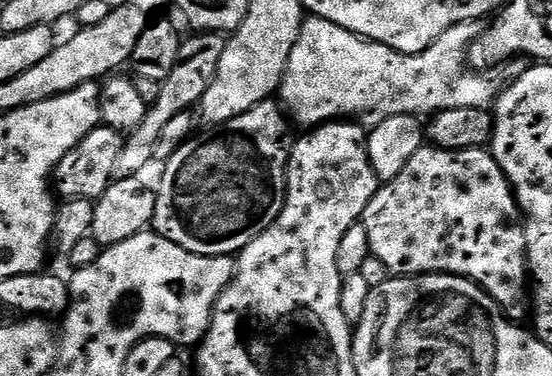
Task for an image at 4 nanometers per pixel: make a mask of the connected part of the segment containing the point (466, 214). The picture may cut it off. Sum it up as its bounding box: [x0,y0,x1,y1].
[362,147,532,322]

